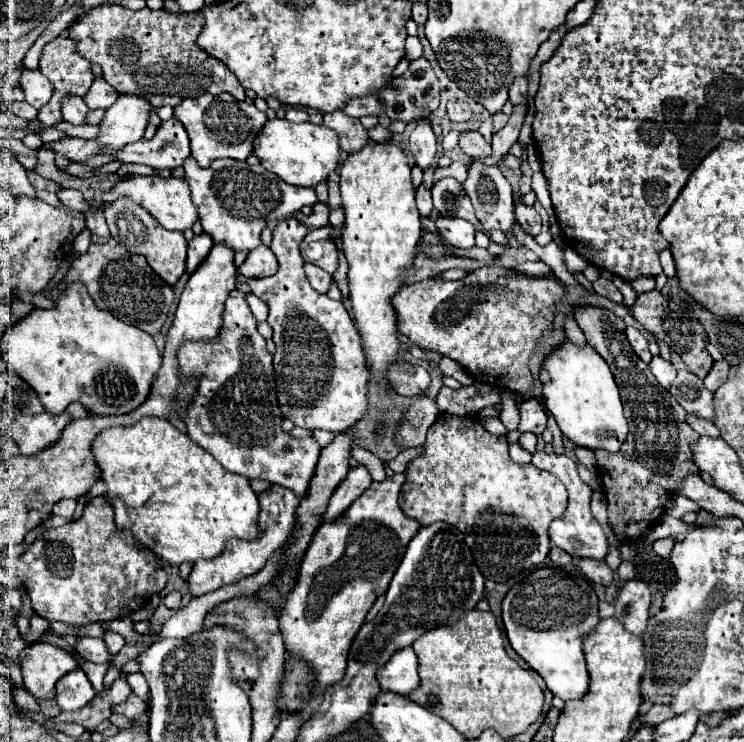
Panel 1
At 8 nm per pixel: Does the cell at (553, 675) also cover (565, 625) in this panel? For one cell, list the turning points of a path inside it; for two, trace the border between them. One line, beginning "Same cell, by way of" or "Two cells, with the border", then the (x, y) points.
Same cell, by way of (556, 675)

